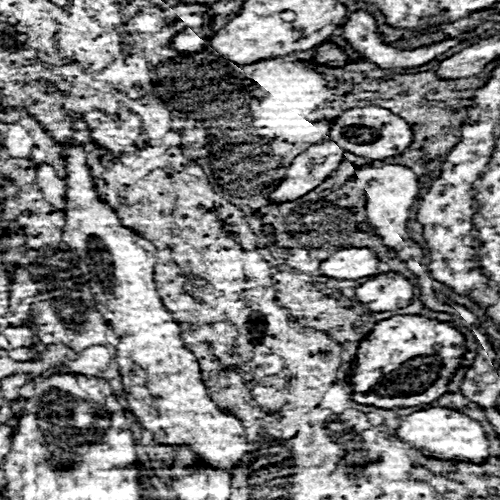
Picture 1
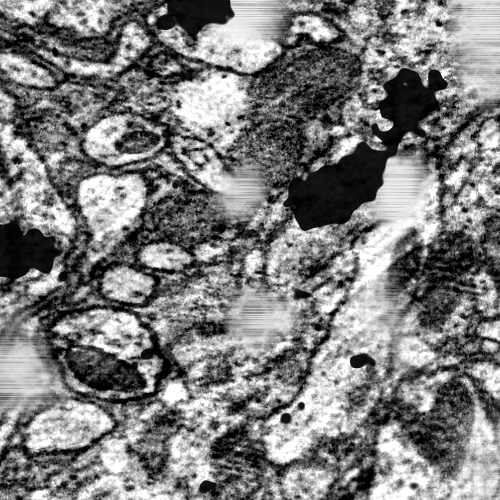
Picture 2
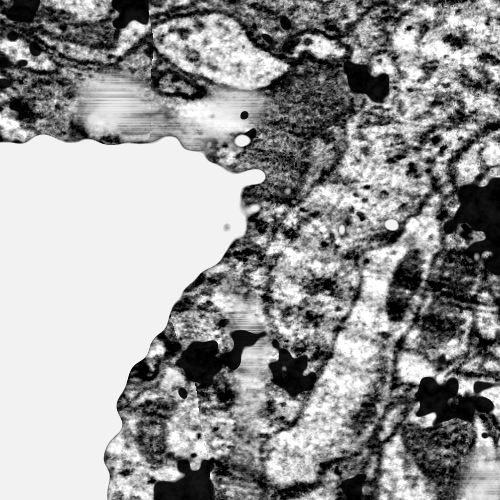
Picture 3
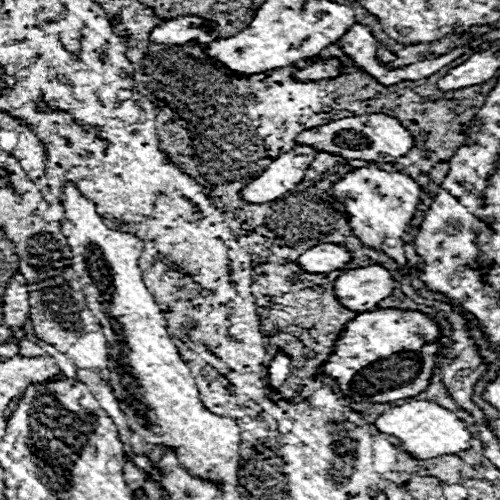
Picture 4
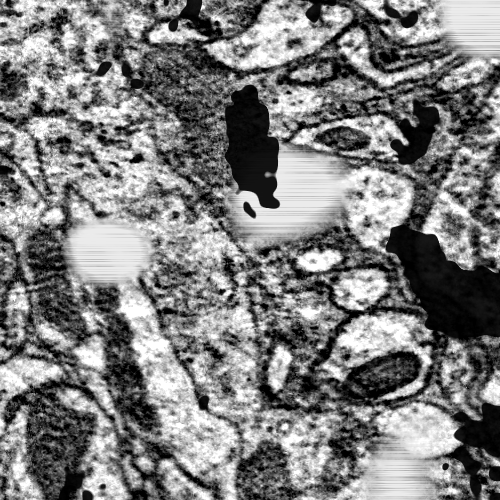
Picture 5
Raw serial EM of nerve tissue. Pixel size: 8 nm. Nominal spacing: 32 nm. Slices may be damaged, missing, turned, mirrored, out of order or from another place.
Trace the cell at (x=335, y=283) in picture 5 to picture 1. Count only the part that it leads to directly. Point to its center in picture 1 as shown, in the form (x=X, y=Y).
(x=389, y=292)

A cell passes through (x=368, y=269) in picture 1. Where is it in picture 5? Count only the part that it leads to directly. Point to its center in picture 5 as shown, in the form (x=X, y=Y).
(x=319, y=260)

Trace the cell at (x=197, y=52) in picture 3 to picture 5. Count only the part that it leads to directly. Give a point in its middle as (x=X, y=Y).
(x=288, y=28)

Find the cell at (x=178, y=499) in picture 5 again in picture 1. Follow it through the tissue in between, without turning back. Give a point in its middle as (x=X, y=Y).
(x=200, y=489)

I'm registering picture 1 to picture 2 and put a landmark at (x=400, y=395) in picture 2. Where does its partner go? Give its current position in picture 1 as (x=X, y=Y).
(x=108, y=404)

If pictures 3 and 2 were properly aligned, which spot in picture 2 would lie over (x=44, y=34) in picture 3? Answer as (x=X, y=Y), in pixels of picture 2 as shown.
(x=46, y=51)

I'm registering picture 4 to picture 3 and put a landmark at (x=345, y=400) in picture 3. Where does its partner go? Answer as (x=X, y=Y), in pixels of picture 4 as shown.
(x=156, y=383)

